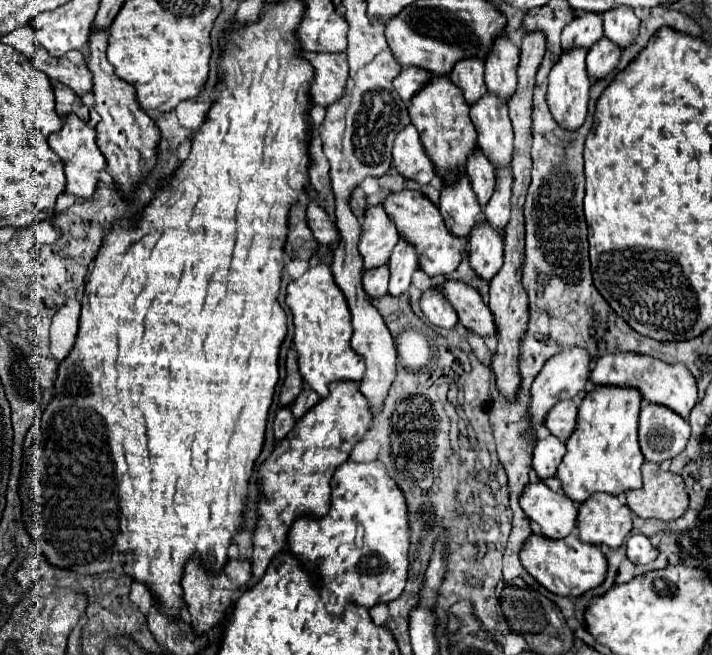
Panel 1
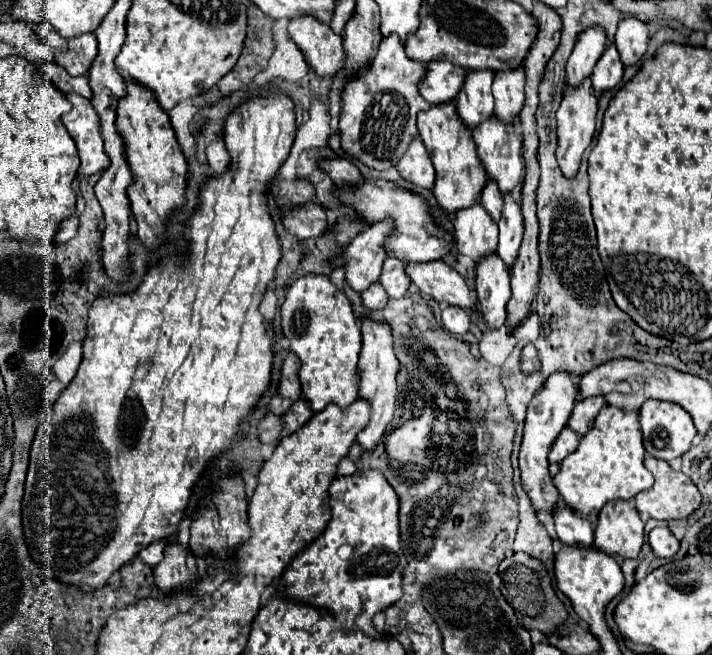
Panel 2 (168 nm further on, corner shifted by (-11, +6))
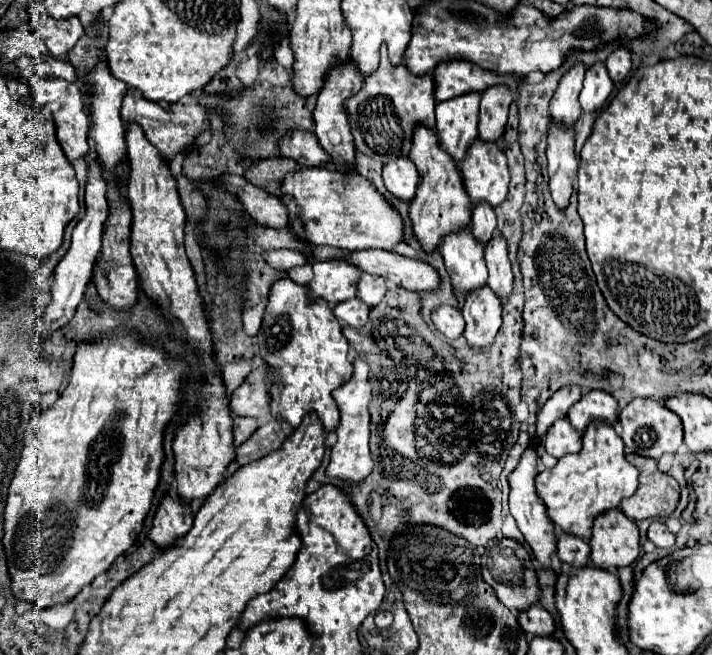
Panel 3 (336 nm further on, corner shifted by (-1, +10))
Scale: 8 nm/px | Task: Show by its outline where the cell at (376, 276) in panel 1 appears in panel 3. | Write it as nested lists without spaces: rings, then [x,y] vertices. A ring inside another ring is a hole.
[[[350,298],[350,300],[334,306],[332,312],[342,324],[348,324],[350,328],[362,328],[368,320],[370,308],[366,308],[366,304],[362,304],[362,300]]]

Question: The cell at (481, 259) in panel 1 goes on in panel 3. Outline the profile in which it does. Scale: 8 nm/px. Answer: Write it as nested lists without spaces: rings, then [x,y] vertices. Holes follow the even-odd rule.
[[[488,286],[474,290],[470,296],[466,296],[462,308],[466,320],[464,338],[472,350],[482,350],[494,344],[494,338],[502,324],[500,312],[502,304]]]

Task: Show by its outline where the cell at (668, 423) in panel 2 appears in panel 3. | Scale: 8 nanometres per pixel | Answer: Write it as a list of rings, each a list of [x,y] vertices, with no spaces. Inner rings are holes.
[[[634,398],[630,404],[624,406],[624,418],[620,414],[622,422],[622,434],[620,438],[624,440],[624,446],[632,454],[640,454],[646,458],[660,460],[664,454],[674,454],[678,446],[682,444],[682,424],[674,412],[664,408],[664,404],[656,400],[646,400],[646,398]]]

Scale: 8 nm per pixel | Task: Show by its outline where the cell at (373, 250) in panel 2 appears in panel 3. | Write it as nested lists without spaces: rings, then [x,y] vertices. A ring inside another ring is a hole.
[[[326,260],[312,266],[314,276],[308,284],[310,298],[322,298],[328,304],[340,304],[356,296],[356,282],[362,272],[344,260]]]

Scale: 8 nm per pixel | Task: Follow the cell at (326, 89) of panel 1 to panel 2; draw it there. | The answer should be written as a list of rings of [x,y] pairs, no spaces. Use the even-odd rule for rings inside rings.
[[[302,16],[290,20],[290,38],[298,44],[306,62],[322,78],[336,78],[344,70],[344,36],[332,32],[316,18]]]

